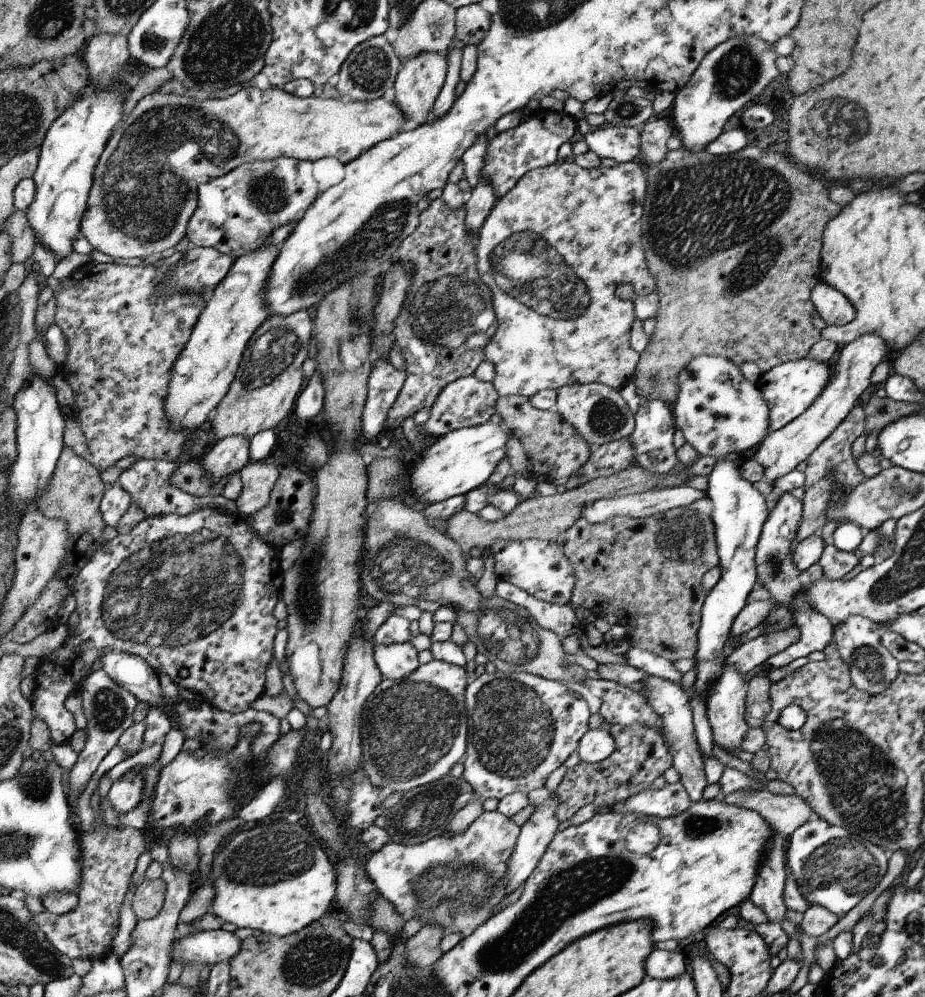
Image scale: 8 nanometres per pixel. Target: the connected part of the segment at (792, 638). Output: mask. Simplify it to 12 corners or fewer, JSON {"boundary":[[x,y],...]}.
{"boundary":[[800,628],[774,630],[744,642],[725,664],[747,674],[800,638]]}

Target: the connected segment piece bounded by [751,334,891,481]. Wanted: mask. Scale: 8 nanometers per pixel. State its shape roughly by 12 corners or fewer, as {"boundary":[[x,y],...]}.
{"boundary":[[878,334],[842,345],[822,394],[751,456],[774,481],[850,414],[891,350]]}

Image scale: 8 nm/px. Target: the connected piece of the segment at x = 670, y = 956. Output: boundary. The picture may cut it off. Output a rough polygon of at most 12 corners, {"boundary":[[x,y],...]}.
{"boundary":[[654,947],[647,977],[678,978],[690,970],[684,955]]}

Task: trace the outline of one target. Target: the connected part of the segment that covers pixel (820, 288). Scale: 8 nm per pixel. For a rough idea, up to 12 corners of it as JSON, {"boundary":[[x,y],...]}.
{"boundary":[[824,281],[811,300],[828,326],[856,316],[850,300]]}

